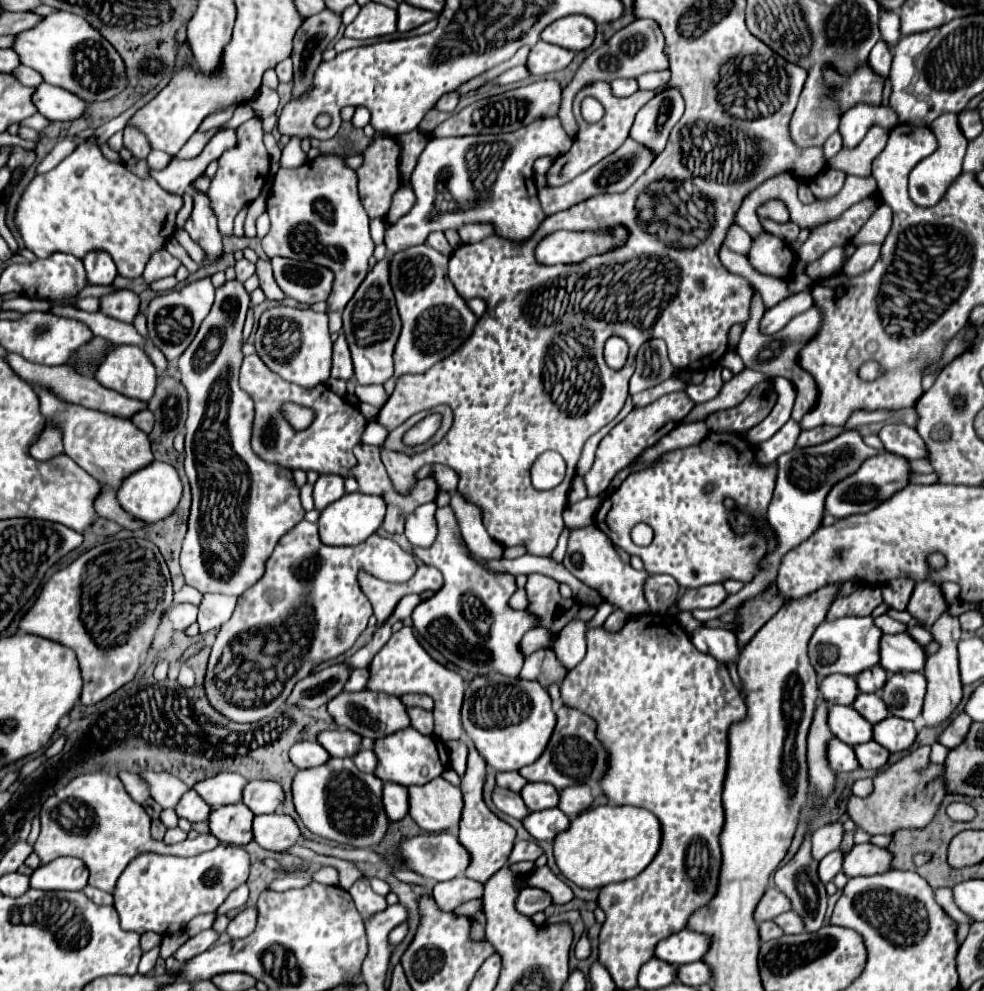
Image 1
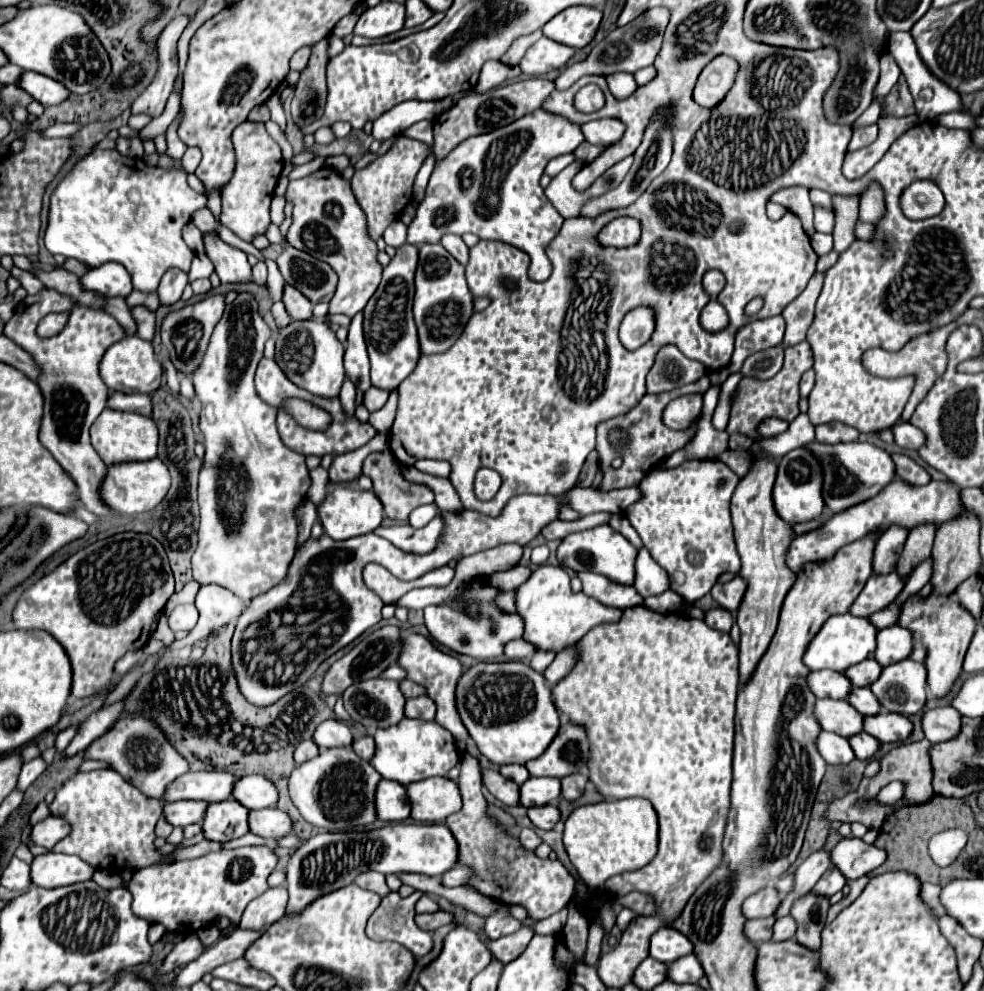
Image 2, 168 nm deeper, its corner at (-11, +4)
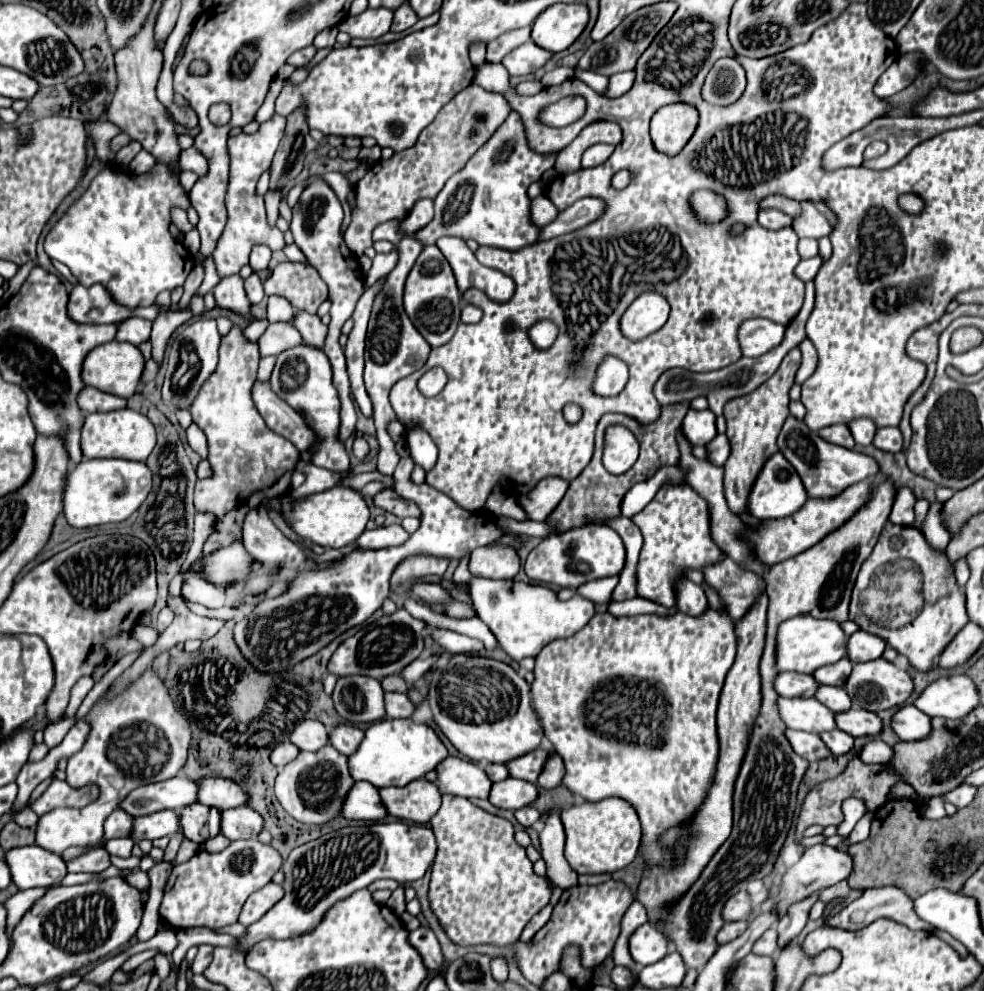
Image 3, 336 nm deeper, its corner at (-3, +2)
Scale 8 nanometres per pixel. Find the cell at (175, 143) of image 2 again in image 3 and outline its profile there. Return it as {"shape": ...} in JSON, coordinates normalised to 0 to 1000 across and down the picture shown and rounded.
{"shape":[[[108,166],[93,183],[91,191],[83,197],[83,201],[79,201],[59,223],[59,227],[55,227],[53,235],[45,243],[45,251],[51,261],[65,265],[81,288],[91,290],[102,286],[110,292],[118,306],[130,312],[152,310],[163,294],[185,290],[197,269],[193,253],[171,233],[173,211],[177,207],[191,211],[193,203],[187,191],[181,187],[181,181],[169,171],[169,166],[159,166],[157,177],[128,177],[118,166]]]}

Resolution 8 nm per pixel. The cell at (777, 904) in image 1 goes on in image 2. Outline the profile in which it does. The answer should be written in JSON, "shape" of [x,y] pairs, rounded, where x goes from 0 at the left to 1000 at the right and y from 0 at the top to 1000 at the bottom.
{"shape":[[[787,893],[776,895],[774,899],[766,901],[756,911],[756,923],[758,927],[772,927],[772,925],[787,925],[791,919],[791,913],[795,911],[795,903]]]}

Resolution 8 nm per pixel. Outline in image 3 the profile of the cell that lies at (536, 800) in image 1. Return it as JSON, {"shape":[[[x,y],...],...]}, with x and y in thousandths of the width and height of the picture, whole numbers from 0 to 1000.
{"shape":[[[516,784],[512,788],[500,790],[496,808],[506,816],[524,818],[528,814],[535,814],[535,812],[543,810],[545,804],[547,804],[545,792],[539,792],[535,788],[526,788],[526,786]]]}

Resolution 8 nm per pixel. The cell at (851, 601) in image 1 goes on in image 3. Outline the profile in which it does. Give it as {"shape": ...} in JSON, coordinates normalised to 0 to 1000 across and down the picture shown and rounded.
{"shape":[[[904,526],[898,530],[896,540],[894,540],[888,556],[878,566],[878,570],[876,570],[876,574],[872,578],[872,584],[870,584],[870,590],[868,590],[868,596],[866,596],[864,625],[866,625],[866,615],[874,615],[872,613],[872,598],[882,592],[882,586],[884,586],[888,574],[894,572],[894,570],[898,570],[898,568],[902,568],[902,566],[911,566],[911,564],[927,564],[937,574],[937,580],[939,580],[939,606],[941,606],[937,619],[925,631],[921,631],[917,635],[911,635],[911,637],[896,635],[892,631],[888,631],[876,619],[872,619],[872,623],[868,627],[870,627],[870,631],[874,635],[878,635],[878,637],[882,637],[882,639],[898,645],[915,661],[921,661],[927,673],[943,677],[943,675],[949,673],[949,669],[951,669],[949,665],[957,659],[957,653],[961,653],[967,647],[970,639],[974,639],[974,635],[978,635],[984,629],[984,619],[982,619],[980,596],[972,588],[970,574],[967,574],[961,558],[945,552],[943,546],[941,546],[941,542],[939,542],[939,538],[935,534],[931,534],[931,532],[919,532],[919,530],[909,530]]]}

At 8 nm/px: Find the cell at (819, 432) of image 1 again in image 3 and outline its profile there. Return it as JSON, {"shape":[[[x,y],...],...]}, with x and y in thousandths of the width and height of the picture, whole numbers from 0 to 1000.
{"shape":[[[843,429],[843,433],[833,433],[831,439],[835,443],[839,443],[839,445],[843,445],[848,449],[856,449],[860,453],[868,453],[868,449],[870,449],[868,443],[866,443],[866,437],[862,435],[860,429],[848,429],[848,431]]]}

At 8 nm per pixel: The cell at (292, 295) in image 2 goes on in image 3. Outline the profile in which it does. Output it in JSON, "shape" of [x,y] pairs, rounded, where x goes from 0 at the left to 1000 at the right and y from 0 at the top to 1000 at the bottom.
{"shape":[[[301,314],[299,326],[297,326],[309,340],[309,344],[321,352],[329,352],[329,344],[333,338],[333,330],[325,324],[323,318],[313,318],[307,314]]]}

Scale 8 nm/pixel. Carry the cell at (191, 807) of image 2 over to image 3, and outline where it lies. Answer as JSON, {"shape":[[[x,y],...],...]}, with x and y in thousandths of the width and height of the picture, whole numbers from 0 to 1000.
{"shape":[[[161,818],[148,824],[138,824],[134,832],[132,847],[136,851],[142,851],[144,847],[161,847],[161,845],[173,845],[181,841],[181,820],[177,818]]]}

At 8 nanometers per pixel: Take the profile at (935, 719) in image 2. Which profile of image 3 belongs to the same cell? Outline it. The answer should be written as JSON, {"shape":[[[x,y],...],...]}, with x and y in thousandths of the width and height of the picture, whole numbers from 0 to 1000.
{"shape":[[[917,711],[907,724],[907,736],[917,748],[931,748],[945,742],[945,726],[929,711]]]}

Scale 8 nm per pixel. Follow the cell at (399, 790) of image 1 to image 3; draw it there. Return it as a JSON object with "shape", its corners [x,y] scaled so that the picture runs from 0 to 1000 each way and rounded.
{"shape":[[[362,788],[348,810],[348,824],[370,828],[390,826],[392,818],[388,816],[388,808],[384,808],[384,796],[372,788]]]}

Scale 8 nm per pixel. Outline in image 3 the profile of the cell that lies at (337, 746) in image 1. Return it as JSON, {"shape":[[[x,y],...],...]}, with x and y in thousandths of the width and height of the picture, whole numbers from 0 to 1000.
{"shape":[[[307,728],[295,740],[295,748],[307,758],[323,758],[333,750],[333,738],[325,728]]]}

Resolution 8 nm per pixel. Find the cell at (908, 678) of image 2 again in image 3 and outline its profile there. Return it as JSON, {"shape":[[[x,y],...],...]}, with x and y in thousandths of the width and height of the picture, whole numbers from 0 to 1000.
{"shape":[[[888,665],[888,667],[880,667],[880,669],[870,669],[866,673],[864,683],[858,689],[858,695],[864,701],[868,715],[880,715],[880,717],[890,719],[890,717],[898,717],[898,715],[917,711],[927,699],[927,685],[921,677],[913,675],[904,667]]]}

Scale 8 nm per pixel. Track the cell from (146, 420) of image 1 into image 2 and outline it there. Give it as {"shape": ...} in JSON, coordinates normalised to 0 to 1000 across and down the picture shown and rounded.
{"shape":[[[116,397],[110,401],[110,409],[120,415],[132,415],[146,421],[154,421],[154,403],[152,399],[124,399]]]}

